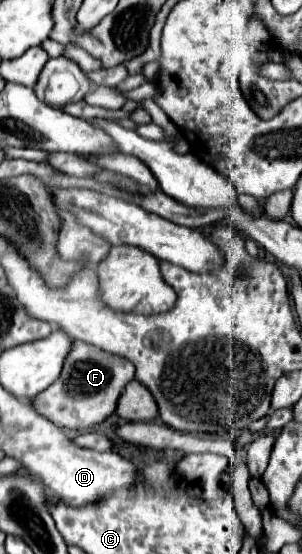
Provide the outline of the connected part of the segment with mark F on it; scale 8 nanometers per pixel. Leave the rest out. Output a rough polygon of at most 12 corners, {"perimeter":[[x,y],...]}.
{"perimeter":[[81,340],[31,406],[87,430],[115,412],[135,366]]}

